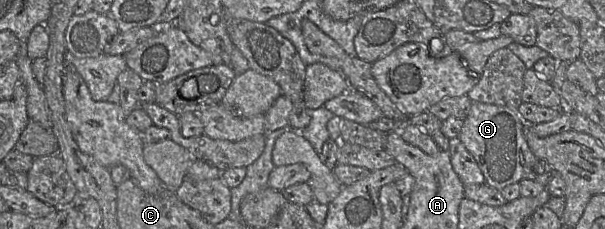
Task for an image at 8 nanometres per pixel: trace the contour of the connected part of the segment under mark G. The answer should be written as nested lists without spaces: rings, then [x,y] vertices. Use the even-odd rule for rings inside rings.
[[[472,102],[458,138],[480,168],[486,185],[501,190],[522,179],[535,180],[538,160],[531,152],[524,135],[525,119],[515,108]]]

